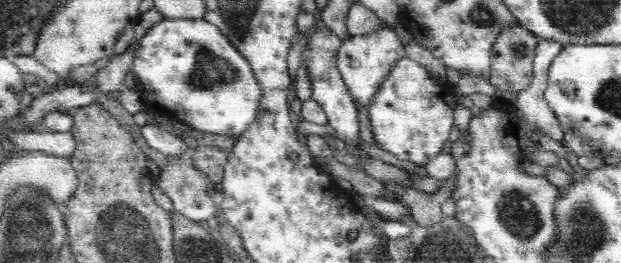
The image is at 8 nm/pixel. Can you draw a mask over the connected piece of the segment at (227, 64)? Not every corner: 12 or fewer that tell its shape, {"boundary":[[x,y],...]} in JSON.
{"boundary":[[164,19],[131,67],[147,111],[235,138],[259,84],[203,19]]}

